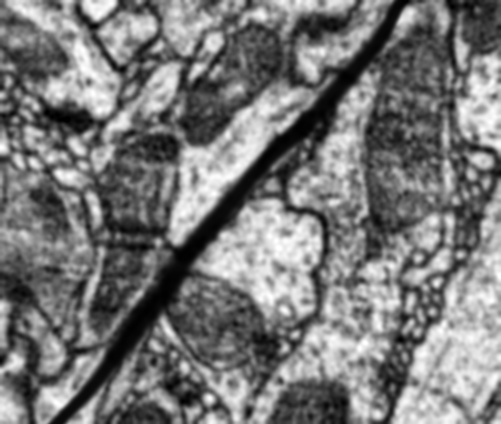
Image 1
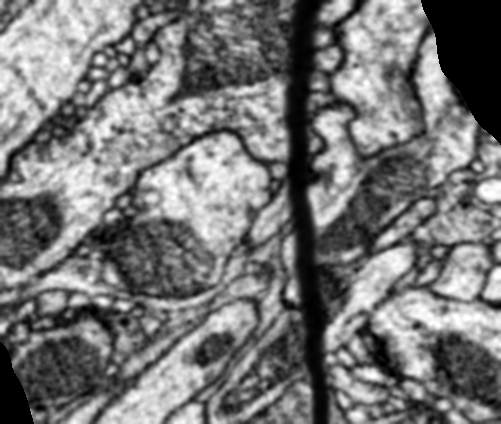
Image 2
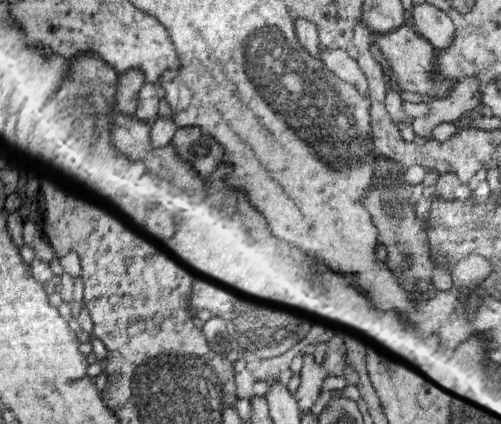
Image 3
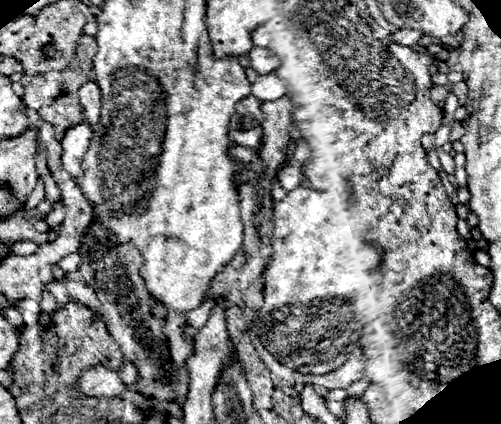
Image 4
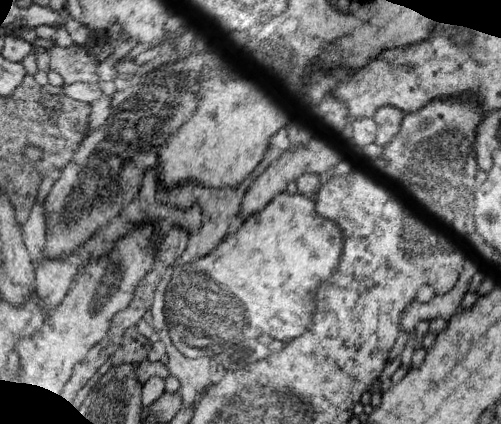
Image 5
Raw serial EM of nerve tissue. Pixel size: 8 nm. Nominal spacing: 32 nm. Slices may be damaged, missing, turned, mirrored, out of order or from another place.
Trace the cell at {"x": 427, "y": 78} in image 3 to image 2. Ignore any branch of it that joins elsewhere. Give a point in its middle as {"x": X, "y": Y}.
{"x": 468, "y": 261}

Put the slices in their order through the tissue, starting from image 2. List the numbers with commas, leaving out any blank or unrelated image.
2, 1, 5, 4, 3

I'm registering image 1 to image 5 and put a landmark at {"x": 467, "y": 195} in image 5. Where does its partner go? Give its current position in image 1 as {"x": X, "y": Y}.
{"x": 446, "y": 104}

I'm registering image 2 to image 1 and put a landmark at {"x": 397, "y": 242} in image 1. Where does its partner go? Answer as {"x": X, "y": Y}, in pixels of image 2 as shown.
{"x": 175, "y": 72}

